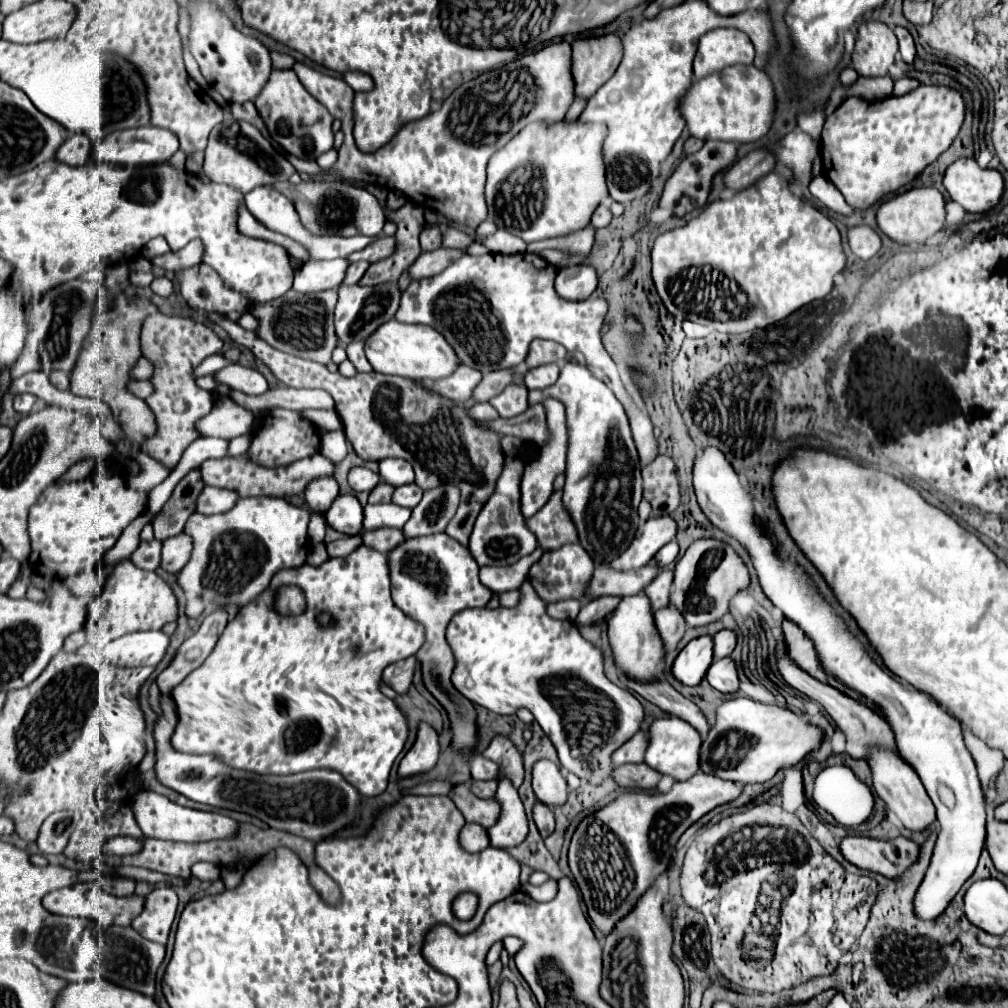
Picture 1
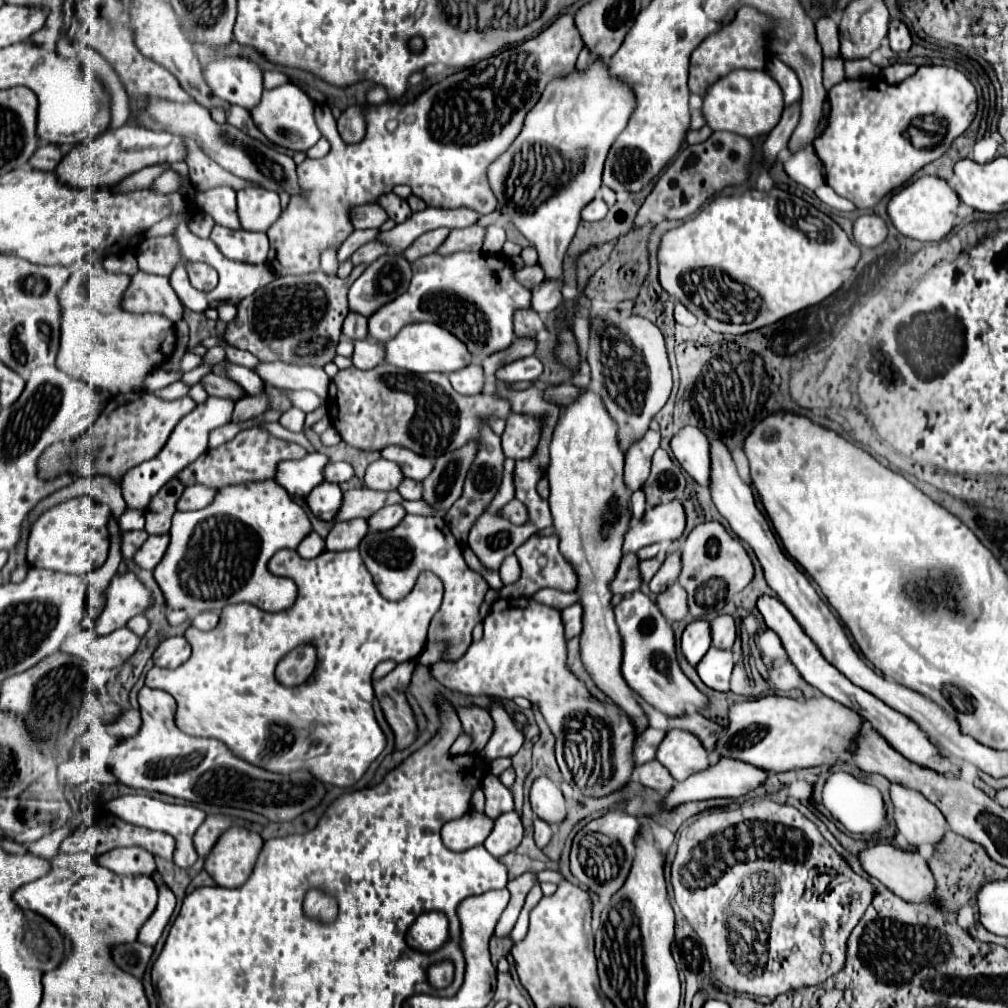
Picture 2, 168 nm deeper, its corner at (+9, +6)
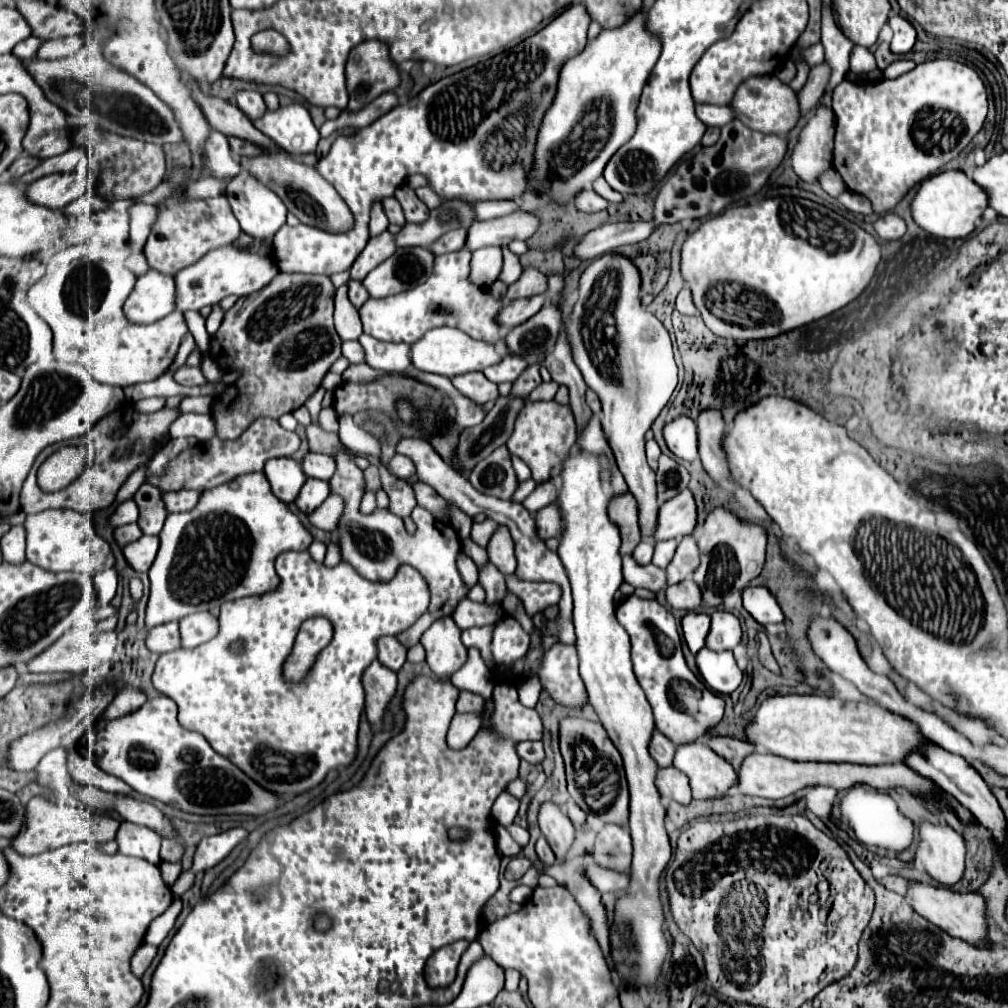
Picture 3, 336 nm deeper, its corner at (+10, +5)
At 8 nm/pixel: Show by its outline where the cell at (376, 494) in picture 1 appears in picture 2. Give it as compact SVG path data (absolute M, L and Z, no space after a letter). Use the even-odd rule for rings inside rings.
M385 458L373 462L365 474L365 486L373 490L397 490L399 482L403 482L405 474L395 466L395 462L387 462Z

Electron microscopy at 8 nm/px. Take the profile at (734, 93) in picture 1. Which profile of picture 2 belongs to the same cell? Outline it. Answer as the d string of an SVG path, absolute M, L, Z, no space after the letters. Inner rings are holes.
M735 70L717 80L703 98L703 114L711 130L727 130L747 138L769 134L783 114L785 102L779 84L763 70Z

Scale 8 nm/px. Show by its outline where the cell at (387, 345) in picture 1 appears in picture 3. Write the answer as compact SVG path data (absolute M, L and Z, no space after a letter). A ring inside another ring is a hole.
M450 327L430 329L422 335L422 339L410 345L410 361L416 369L426 371L426 373L444 375L444 377L454 377L454 375L462 375L470 371L484 371L486 367L498 363L500 359L502 355L496 351L494 345L470 339L470 335L458 329L450 329Z

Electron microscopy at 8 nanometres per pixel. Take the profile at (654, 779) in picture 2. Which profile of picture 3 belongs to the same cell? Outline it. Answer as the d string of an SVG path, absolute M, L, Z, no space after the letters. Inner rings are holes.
M664 767L664 769L658 769L658 775L656 775L656 787L660 791L660 797L662 797L662 803L666 805L668 801L678 801L682 805L690 803L692 801L692 795L690 795L690 785L686 781L686 777L676 771L674 767Z

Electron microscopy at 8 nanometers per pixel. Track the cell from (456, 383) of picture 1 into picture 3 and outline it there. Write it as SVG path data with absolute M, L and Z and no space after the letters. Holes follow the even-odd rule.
M464 373L464 375L452 377L450 381L462 395L470 397L472 401L476 401L480 405L498 397L498 387L494 383L490 383L484 377L484 373Z

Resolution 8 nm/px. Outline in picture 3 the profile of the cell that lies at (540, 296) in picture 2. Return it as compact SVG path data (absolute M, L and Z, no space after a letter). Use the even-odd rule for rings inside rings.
M534 295L530 299L518 299L510 305L506 305L502 309L502 323L504 327L516 327L524 321L528 321L532 315L536 315L542 307L544 307L544 301L546 301L546 295Z

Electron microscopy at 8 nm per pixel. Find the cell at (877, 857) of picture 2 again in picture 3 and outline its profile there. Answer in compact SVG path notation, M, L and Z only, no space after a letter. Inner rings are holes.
M914 879L906 881L906 895L910 905L918 915L928 919L930 923L944 929L948 935L966 939L974 945L986 945L986 923L984 923L984 899L976 893L956 893L942 885L920 883Z

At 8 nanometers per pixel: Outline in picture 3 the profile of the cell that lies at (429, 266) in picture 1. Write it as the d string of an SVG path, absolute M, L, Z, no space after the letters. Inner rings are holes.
M516 211L498 219L488 219L486 223L472 223L466 233L466 249L476 251L486 245L508 245L514 239L528 239L538 227L534 215Z

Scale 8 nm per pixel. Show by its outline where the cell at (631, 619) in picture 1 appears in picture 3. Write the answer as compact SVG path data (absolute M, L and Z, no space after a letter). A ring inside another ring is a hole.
M630 595L618 603L616 617L630 635L634 675L644 689L648 703L652 705L656 729L674 743L704 737L722 719L724 699L712 691L706 691L704 683L700 683L698 677L694 677L694 673L688 669L672 613L668 613L654 599Z

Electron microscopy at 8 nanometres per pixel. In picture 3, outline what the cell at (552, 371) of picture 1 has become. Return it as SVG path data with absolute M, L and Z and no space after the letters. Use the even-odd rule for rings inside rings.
M506 355L500 363L492 365L492 367L486 367L484 369L484 375L492 381L492 383L504 383L504 381L510 381L514 383L522 371L528 367L528 363L522 359L522 357L514 357L514 355Z

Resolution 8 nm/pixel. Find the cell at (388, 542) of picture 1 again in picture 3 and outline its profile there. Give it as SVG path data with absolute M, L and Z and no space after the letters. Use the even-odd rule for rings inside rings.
M380 467L380 479L382 479L382 489L388 493L390 497L390 505L388 511L408 519L412 509L416 507L416 499L414 499L414 491L410 491L410 483L402 481L402 479L394 479L384 467Z

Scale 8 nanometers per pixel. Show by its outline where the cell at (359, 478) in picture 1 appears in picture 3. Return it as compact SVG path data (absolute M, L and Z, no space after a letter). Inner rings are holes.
M308 453L302 461L302 469L306 471L308 477L330 481L334 471L336 471L336 461L334 461L334 457L328 457L328 455Z

